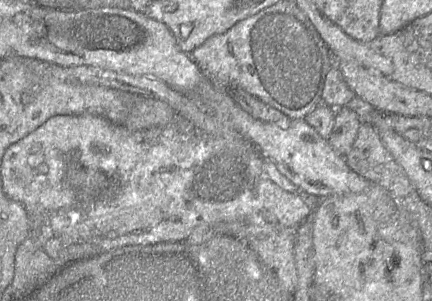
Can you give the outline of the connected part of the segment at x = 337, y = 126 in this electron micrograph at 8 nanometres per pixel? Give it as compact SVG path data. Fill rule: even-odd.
M350 106L337 108L334 127L328 141L341 157L346 157L350 152L360 124L361 117L358 110Z

